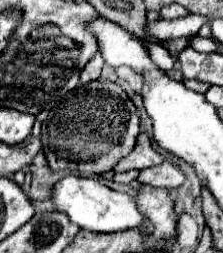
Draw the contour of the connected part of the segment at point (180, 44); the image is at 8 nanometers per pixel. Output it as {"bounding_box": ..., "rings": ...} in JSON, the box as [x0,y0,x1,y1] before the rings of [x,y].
{"bounding_box":[162,37,190,62],"rings":[[[182,37],[169,41],[162,41],[162,46],[165,46],[165,48],[170,52],[171,56],[173,56],[174,61],[177,62],[177,57],[179,53],[190,46],[190,43],[190,37]]]}

